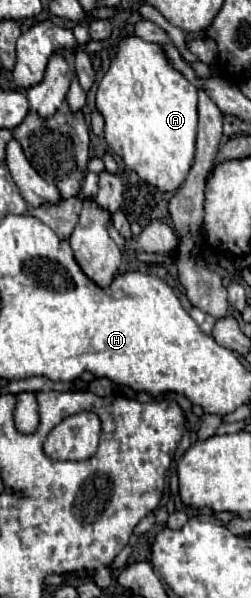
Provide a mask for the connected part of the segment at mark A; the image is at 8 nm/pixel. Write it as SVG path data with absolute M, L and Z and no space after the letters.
M127 34L119 40L117 52L97 88L97 112L105 118L107 144L131 170L139 174L141 180L155 184L161 192L175 192L183 184L195 156L197 88L173 68L161 44L145 42L135 34Z

